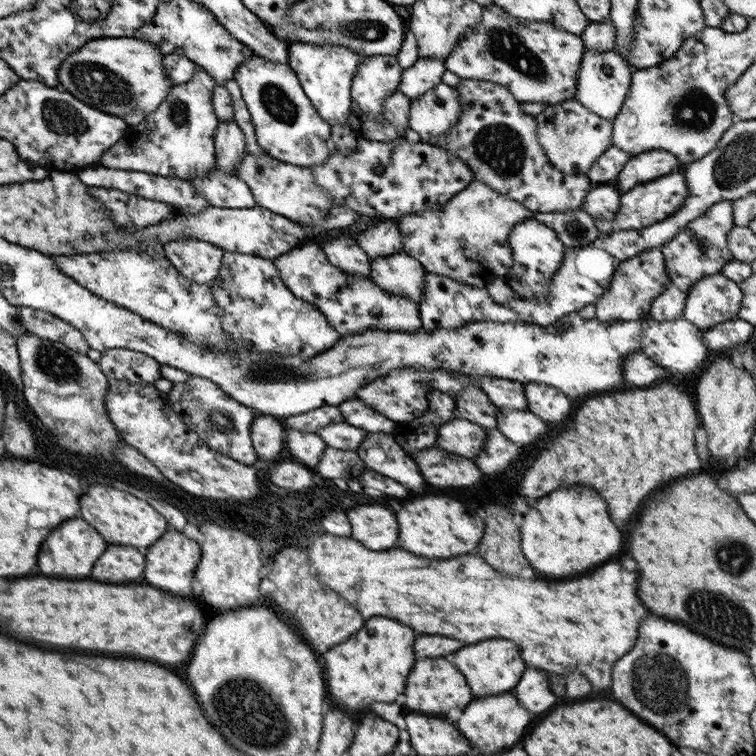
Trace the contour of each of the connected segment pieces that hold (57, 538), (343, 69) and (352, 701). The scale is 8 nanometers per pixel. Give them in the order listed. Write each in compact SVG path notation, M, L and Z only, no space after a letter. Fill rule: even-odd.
M71 518L65 520L59 528L53 528L53 532L43 540L37 554L37 568L47 576L83 578L89 576L93 562L99 558L103 550L105 550L103 538L93 528L89 528L89 524L83 522L81 518Z
M295 42L289 45L287 65L296 74L302 91L316 108L317 114L329 126L340 124L354 128L356 107L350 97L350 84L353 73L363 62L363 58L367 56L353 53L347 47L339 47L337 44L317 46L317 44Z
M369 618L363 626L353 634L349 636L345 642L332 646L323 654L323 662L321 665L323 668L327 668L327 692L331 696L331 700L335 704L339 704L343 710L351 710L355 712L355 716L361 715L367 711L368 705L371 702L393 702L395 696L399 696L405 688L405 678L409 674L409 668L413 666L413 630L403 626L403 624L397 624L395 620L389 620L389 618Z

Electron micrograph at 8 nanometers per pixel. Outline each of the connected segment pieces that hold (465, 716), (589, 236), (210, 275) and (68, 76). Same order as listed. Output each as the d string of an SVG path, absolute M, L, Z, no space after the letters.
M511 692L471 700L457 720L459 732L473 748L479 748L481 754L497 754L501 750L511 748L523 736L525 732L523 726L529 726L529 714L525 712L525 708L519 706Z
M585 211L536 212L533 219L553 229L565 249L589 244L599 234L594 225L594 219Z
M180 238L165 243L162 252L181 276L207 285L216 278L224 250L196 238Z
M103 37L100 39L88 40L83 47L71 52L63 62L59 63L56 70L58 85L62 86L74 99L80 100L85 106L108 115L121 117L124 114L139 111L145 118L159 108L161 102L168 95L172 86L166 77L163 66L163 55L157 51L153 44L138 38L113 38Z

